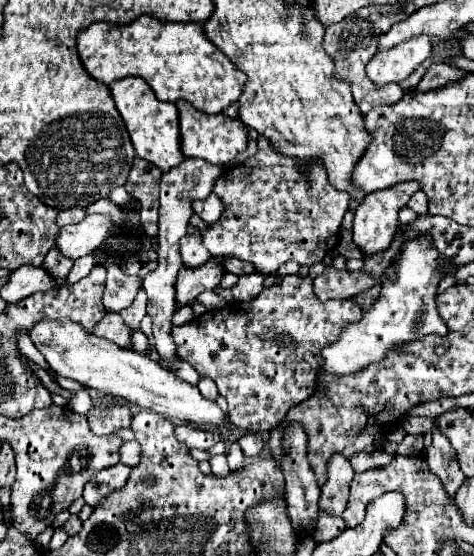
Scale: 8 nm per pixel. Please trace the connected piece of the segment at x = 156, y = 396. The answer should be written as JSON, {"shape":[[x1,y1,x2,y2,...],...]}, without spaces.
{"shape":[[39,321,39,325,31,329,29,337,55,373,69,377,85,387,121,397,129,403,139,405,141,409,151,409,167,419,185,425,229,425,227,413,221,411,215,401,207,401,195,385,177,379,149,355,141,355,133,349,123,349,111,341,103,341,93,333,79,329,79,325,75,325,73,321]]}

